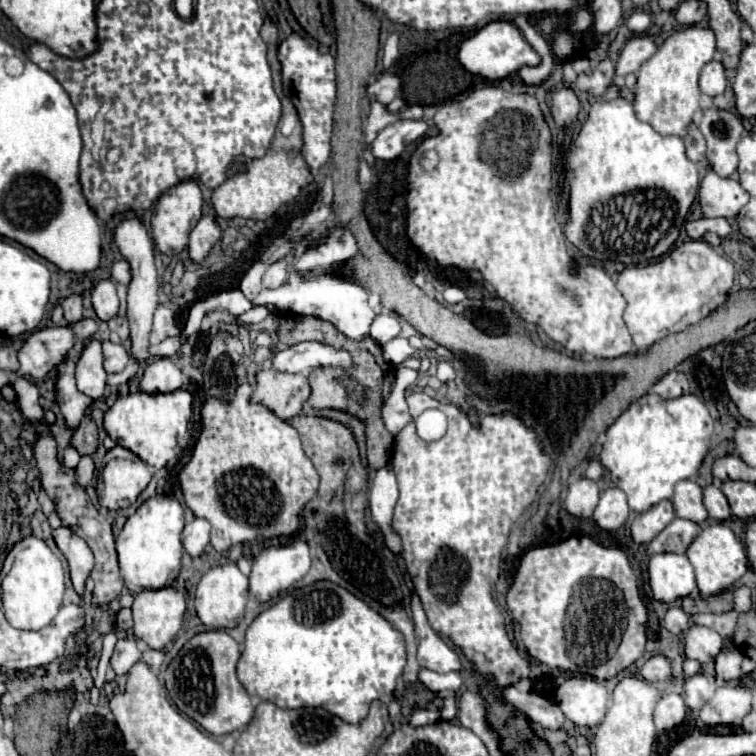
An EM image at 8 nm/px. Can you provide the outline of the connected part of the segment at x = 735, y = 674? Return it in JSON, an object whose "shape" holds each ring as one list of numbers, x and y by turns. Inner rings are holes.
{"shape":[[735,649,729,652,721,652,715,662,715,670,717,670,717,678,723,680,723,682,733,682,733,680,739,680,741,678,741,672,739,667,742,662,742,653,739,649]]}

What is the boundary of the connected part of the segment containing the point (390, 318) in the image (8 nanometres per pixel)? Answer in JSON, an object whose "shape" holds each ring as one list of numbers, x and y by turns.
{"shape":[[383,312,377,316,375,324,373,324,373,338,379,342,379,344,385,344,393,338,397,338,401,332,401,326,397,322,397,316,391,314,391,312]]}

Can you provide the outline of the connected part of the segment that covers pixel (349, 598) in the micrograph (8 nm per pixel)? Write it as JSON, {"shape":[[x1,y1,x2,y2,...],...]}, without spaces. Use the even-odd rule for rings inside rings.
{"shape":[[315,582,285,596,269,610,261,612,247,628,237,676,251,696,259,696,279,708,325,708,345,722,359,724,373,700,393,694,407,664,403,634,361,598,335,582]]}

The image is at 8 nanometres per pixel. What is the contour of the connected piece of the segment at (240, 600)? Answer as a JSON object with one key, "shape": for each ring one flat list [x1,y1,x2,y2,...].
{"shape":[[221,564,221,566,211,568,197,584,195,610,205,626,215,628,215,630,221,630,221,628,229,630,229,628,235,628,243,620,247,598,249,598,247,576,237,568,237,564]]}

